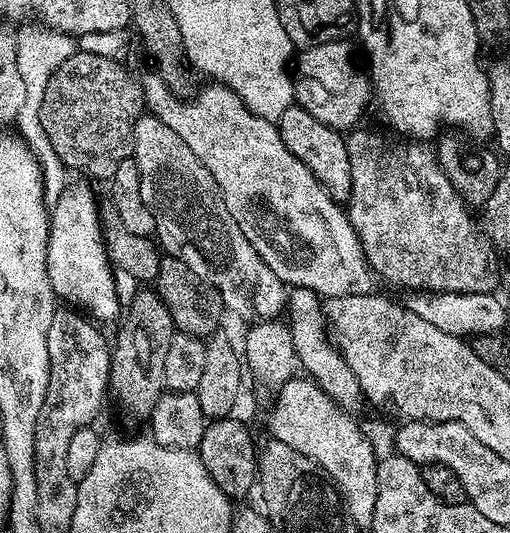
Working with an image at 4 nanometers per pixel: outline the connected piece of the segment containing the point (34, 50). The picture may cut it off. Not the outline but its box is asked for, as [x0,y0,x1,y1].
[16,26,122,120]

